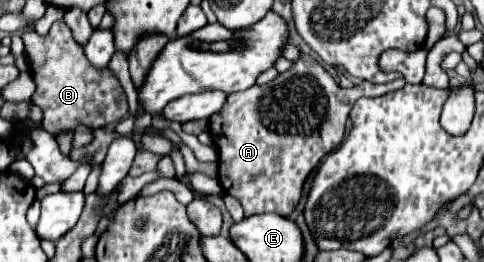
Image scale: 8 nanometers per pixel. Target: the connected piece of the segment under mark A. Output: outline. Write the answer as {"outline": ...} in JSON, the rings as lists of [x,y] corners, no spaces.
{"outline":[[[303,54],[289,72],[279,74],[273,82],[265,86],[251,86],[243,92],[231,94],[221,112],[211,116],[209,126],[213,142],[219,148],[219,182],[223,190],[241,202],[245,216],[275,212],[289,218],[303,196],[303,184],[309,174],[317,168],[321,158],[325,158],[343,142],[347,116],[355,100],[359,100],[361,96],[381,96],[399,90],[405,84],[407,82],[399,78],[387,84],[361,82],[353,88],[341,88],[317,60]]]}

